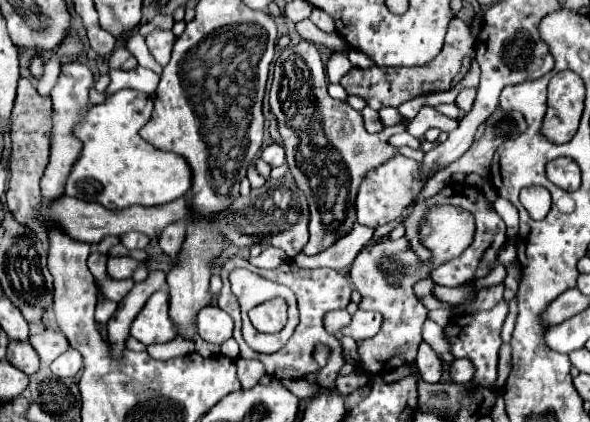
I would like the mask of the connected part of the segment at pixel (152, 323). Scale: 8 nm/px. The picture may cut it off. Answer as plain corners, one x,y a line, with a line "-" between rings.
161,289
145,303
145,307
131,323
131,337
141,341
143,345
151,345
155,341
167,343
175,339
177,333
169,321
167,307
169,307
169,297
167,297
167,291

